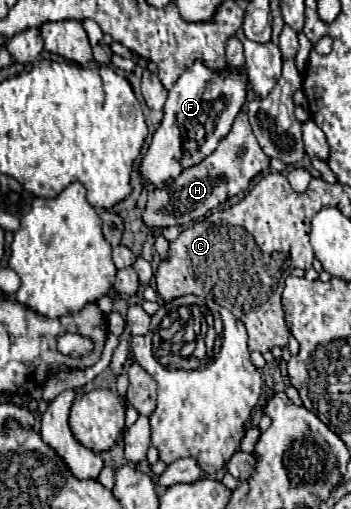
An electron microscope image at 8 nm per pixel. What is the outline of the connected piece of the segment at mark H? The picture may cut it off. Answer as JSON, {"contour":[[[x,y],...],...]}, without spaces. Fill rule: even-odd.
{"contour":[[[240,112],[232,124],[232,130],[228,132],[226,138],[220,140],[218,148],[202,164],[184,170],[170,186],[170,190],[158,190],[154,186],[148,186],[148,204],[142,220],[150,228],[166,228],[176,224],[188,226],[194,220],[202,220],[212,208],[222,204],[226,198],[246,190],[250,180],[258,172],[268,170],[268,166],[270,158],[258,146],[248,124],[246,112]]]}

